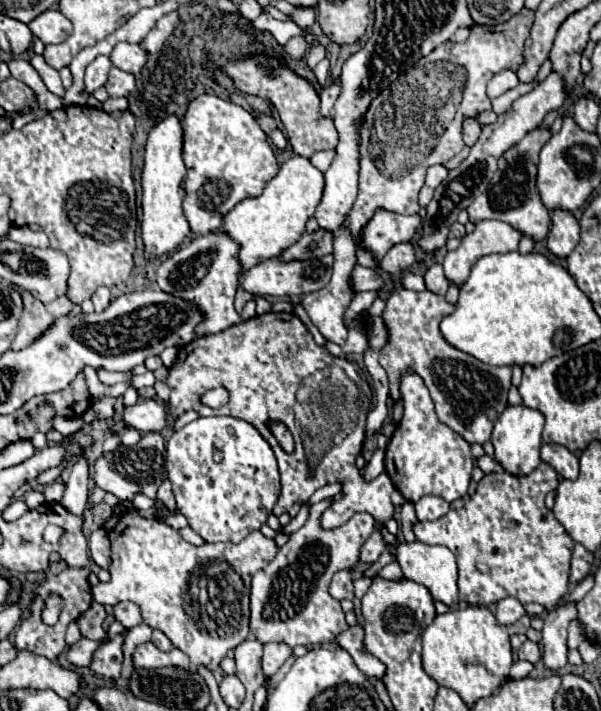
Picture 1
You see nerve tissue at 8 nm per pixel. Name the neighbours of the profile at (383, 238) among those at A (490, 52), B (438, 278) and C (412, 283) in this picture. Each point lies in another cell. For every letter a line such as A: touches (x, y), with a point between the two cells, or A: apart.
A: touches (369, 221)
B: apart
C: apart

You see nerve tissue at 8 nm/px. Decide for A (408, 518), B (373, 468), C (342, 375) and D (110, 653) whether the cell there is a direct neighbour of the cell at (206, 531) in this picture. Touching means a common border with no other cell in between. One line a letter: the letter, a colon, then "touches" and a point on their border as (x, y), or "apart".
A: apart
B: apart
C: touches (263, 438)
D: apart

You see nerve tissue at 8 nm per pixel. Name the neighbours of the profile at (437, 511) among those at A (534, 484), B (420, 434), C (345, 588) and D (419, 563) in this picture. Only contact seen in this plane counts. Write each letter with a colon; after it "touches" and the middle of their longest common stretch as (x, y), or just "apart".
A: touches (435, 519)
B: touches (436, 495)
C: apart
D: apart

